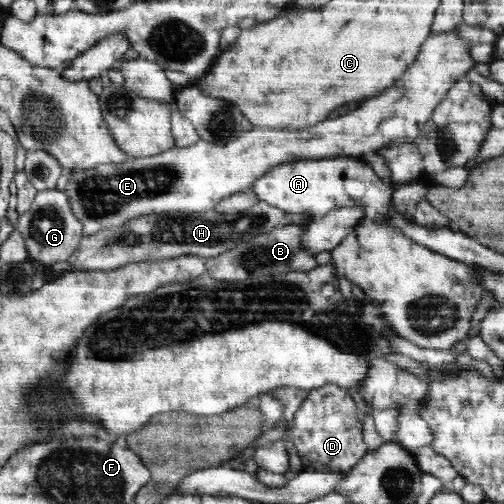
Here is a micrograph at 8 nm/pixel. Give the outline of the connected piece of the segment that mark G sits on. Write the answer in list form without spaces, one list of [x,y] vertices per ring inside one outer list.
[[[63,190],[38,191],[30,208],[17,218],[16,230],[22,233],[29,260],[39,267],[50,268],[56,262],[68,260],[83,238],[83,223],[71,208],[70,196]]]

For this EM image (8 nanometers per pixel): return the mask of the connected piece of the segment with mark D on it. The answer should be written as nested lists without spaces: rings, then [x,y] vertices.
[[[324,385],[309,391],[295,412],[290,432],[304,472],[348,472],[368,454],[356,412],[356,402],[344,388]]]

